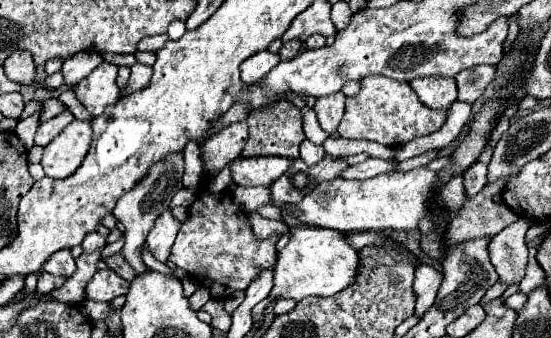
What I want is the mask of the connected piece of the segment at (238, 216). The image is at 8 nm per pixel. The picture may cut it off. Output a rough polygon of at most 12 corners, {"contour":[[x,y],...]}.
{"contour":[[200,190],[170,262],[225,299],[276,266],[228,192]]}

